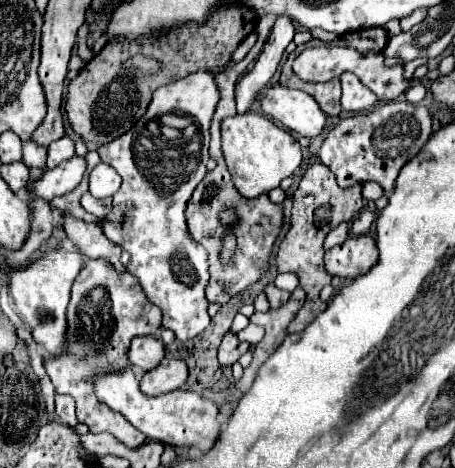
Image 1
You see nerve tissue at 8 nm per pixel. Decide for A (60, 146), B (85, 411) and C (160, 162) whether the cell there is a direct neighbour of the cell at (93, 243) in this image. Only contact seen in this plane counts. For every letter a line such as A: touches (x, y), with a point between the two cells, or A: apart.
A: apart
B: touches (109, 262)
C: touches (109, 238)

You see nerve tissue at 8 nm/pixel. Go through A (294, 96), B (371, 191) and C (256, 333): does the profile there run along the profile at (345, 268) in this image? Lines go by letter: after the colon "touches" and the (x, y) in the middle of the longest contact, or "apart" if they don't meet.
A: apart
B: apart
C: apart

